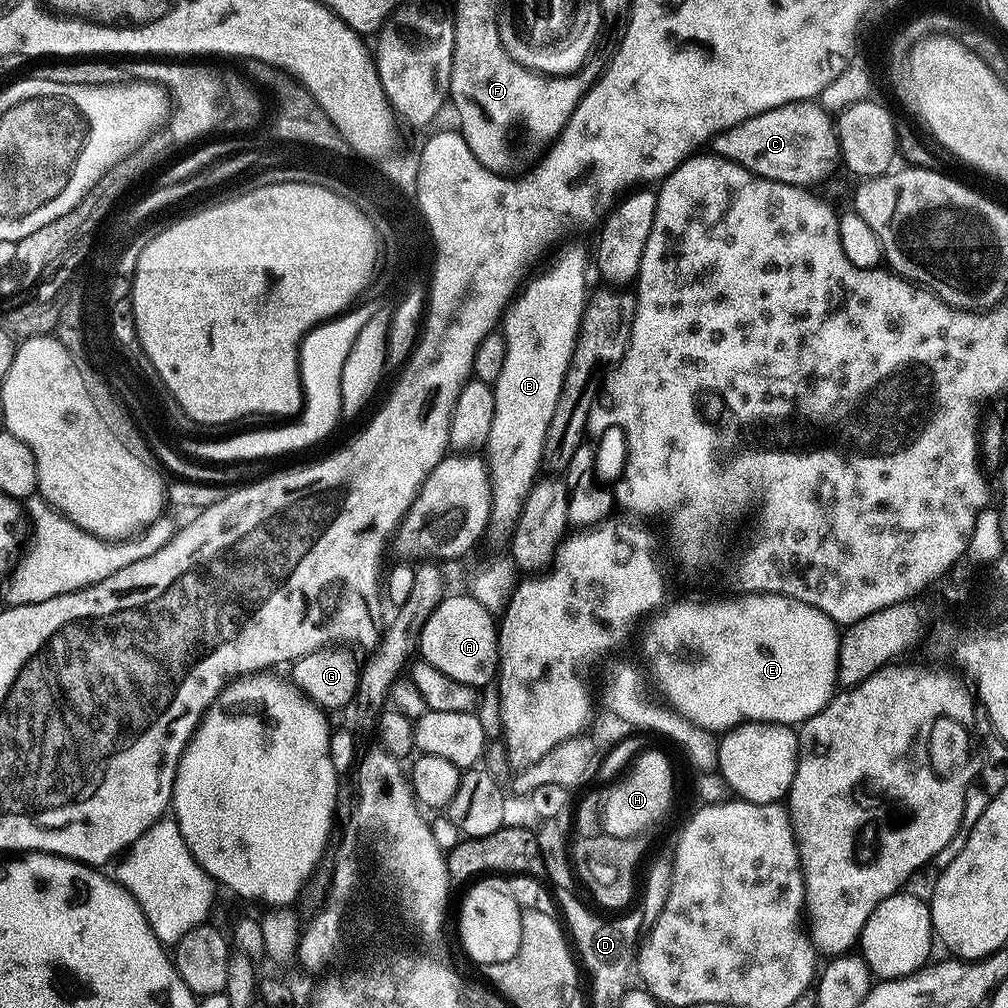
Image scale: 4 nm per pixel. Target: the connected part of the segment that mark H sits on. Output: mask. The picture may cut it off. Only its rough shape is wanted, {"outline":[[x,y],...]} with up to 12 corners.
{"outline":[[649,747],[608,788],[603,835],[647,833],[672,808],[676,776]]}

